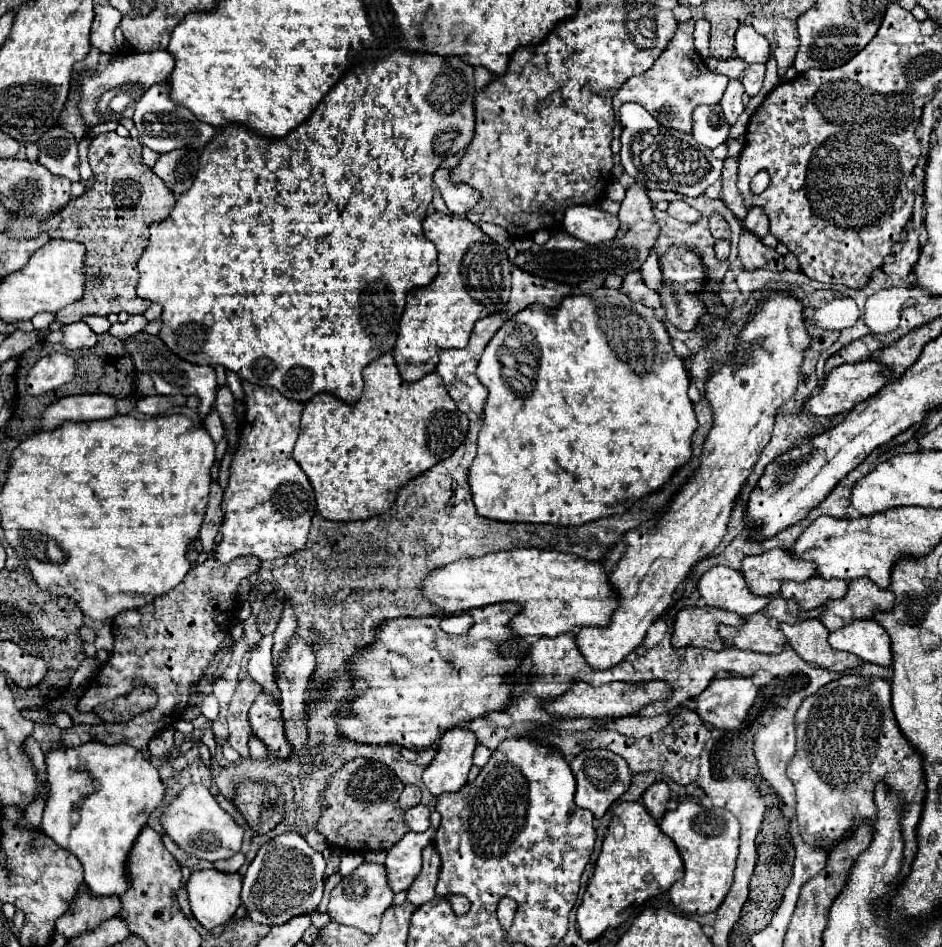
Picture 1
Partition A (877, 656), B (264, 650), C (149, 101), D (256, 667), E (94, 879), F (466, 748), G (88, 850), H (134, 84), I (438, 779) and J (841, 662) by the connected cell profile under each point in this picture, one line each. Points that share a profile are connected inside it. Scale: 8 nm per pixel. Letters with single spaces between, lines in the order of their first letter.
A
B D
C
E G
F I
H
J

